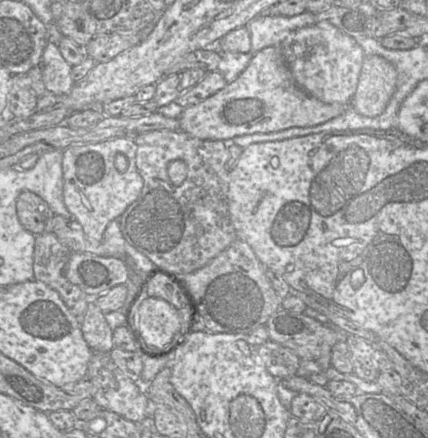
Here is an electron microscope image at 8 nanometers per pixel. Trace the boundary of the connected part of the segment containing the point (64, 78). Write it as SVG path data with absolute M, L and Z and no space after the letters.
M49 42L43 52L40 68L46 91L56 96L67 95L73 88L72 66L62 56L58 45Z

